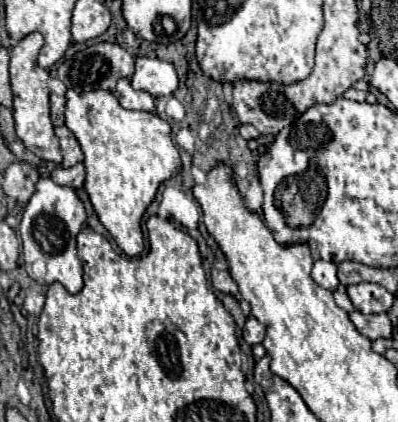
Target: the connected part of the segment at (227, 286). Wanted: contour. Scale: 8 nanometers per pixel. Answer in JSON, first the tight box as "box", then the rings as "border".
{"box":[212,270,238,296],"border":[[[212,270],[212,286],[220,292],[226,292],[226,294],[232,294],[232,296],[238,296],[238,286],[236,282],[230,278],[230,272],[228,270]]]}

